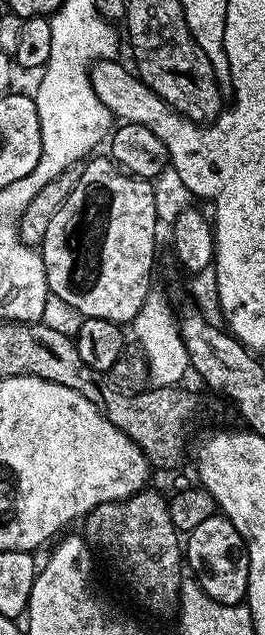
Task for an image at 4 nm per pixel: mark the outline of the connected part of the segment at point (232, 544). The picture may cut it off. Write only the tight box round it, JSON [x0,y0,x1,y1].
[185,514,249,604]

